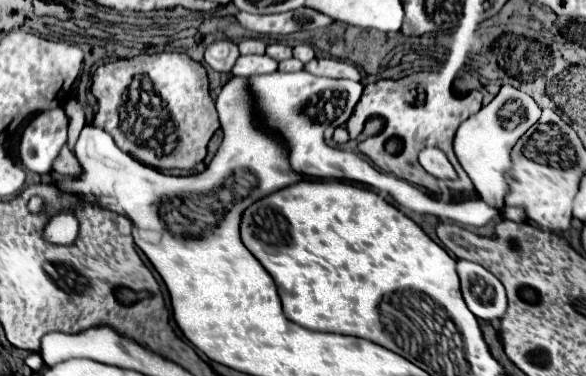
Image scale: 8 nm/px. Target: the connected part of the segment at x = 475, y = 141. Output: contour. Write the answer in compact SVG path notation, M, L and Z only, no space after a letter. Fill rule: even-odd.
M504 85L500 89L500 93L486 105L482 107L476 115L470 115L456 131L456 137L454 137L454 153L460 161L460 165L464 167L464 171L468 173L468 177L472 179L480 199L484 199L490 207L496 207L500 211L501 215L511 221L516 221L516 223L528 223L528 215L524 215L524 207L506 207L504 205L504 195L508 193L508 183L504 179L506 171L512 167L512 147L518 143L518 139L540 119L540 107L538 103L522 93L520 89L512 87L512 85ZM510 99L518 99L522 101L524 109L526 109L526 121L520 123L518 127L514 127L512 131L506 131L502 125L500 125L500 117L498 117L498 111L500 107L510 101Z

